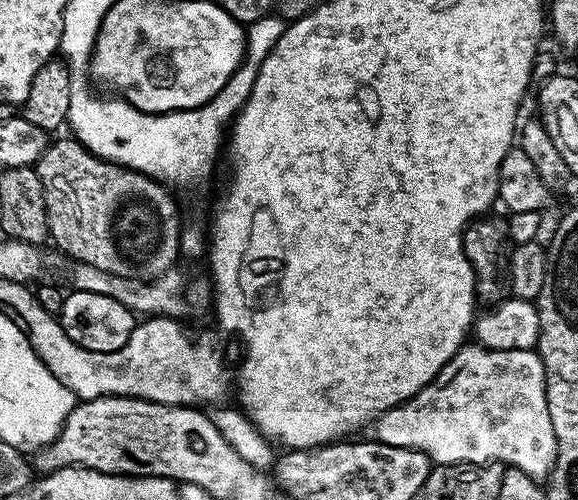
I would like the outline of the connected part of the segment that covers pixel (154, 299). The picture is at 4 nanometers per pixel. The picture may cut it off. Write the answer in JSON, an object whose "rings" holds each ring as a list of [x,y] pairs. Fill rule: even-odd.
{"rings":[[[82,261],[70,264],[70,266],[69,281],[73,284],[74,290],[107,295],[123,303],[123,307],[127,307],[134,315],[164,315],[174,319],[201,317],[205,312],[210,312],[213,303],[213,282],[207,279],[204,272],[188,277],[181,267],[174,267],[150,280],[136,281],[119,275],[111,275],[107,271],[99,271],[99,267],[91,267]]]}

